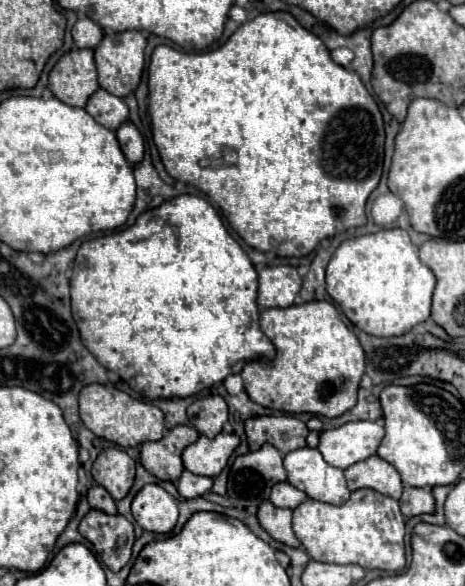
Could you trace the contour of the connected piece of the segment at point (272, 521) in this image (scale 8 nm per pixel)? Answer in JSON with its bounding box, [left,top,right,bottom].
[257,501,299,547]

